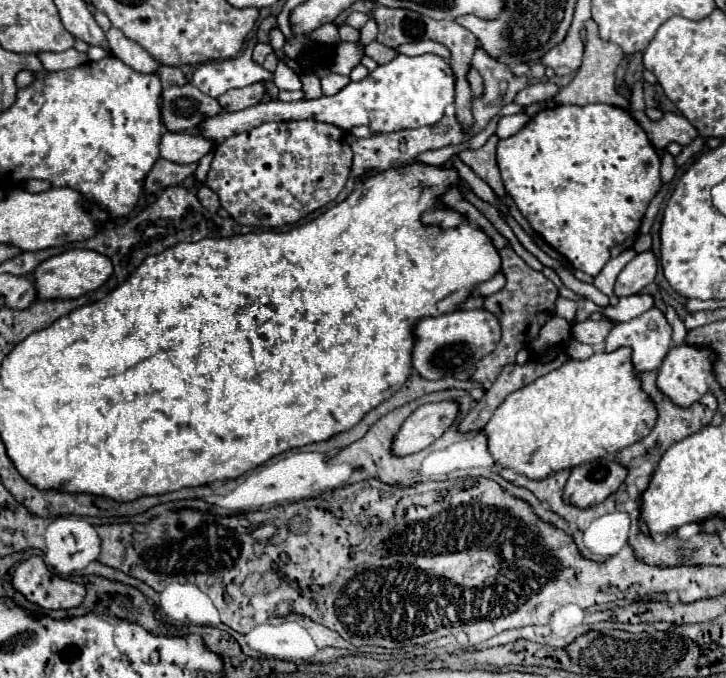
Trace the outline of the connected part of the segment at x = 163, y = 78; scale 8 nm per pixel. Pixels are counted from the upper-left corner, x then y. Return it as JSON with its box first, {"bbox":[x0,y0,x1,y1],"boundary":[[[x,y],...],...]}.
{"bbox":[156,64,186,88],"boundary":[[[160,64],[158,70],[156,70],[160,82],[164,88],[170,88],[170,86],[180,86],[180,84],[186,84],[186,76],[176,68],[176,66],[164,66]]]}

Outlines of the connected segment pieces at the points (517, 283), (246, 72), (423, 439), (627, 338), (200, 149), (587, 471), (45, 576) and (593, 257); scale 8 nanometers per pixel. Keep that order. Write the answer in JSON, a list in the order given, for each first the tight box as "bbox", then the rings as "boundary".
[{"bbox":[470,244,558,386],"boundary":[[[508,244],[506,248],[498,250],[500,254],[500,272],[506,278],[506,284],[502,290],[498,290],[496,294],[490,294],[484,298],[484,310],[492,312],[502,328],[502,338],[496,346],[496,350],[492,354],[488,354],[486,358],[482,358],[476,366],[474,372],[470,376],[470,380],[480,382],[484,386],[488,386],[486,382],[494,382],[502,368],[506,364],[514,364],[516,362],[516,354],[520,348],[528,348],[530,342],[536,340],[540,328],[554,316],[554,308],[556,308],[556,298],[558,298],[558,288],[542,274],[532,270],[516,252],[514,248]]]},{"bbox":[192,38,272,98],"boundary":[[[256,38],[252,39],[248,43],[247,50],[236,58],[200,64],[194,70],[192,84],[204,94],[218,98],[230,88],[244,88],[260,80],[270,80],[272,74],[252,60],[252,51],[257,43]]]},{"bbox":[392,402,458,456],"boundary":[[[438,402],[438,404],[424,404],[416,408],[400,426],[392,440],[392,454],[394,456],[408,456],[414,452],[424,450],[434,440],[438,440],[458,418],[458,404],[456,402]]]},{"bbox":[604,308,672,372],"boundary":[[[652,308],[648,312],[644,312],[638,318],[632,318],[630,322],[618,322],[612,326],[612,330],[608,332],[606,340],[604,340],[606,352],[614,352],[622,346],[628,346],[632,350],[632,364],[634,370],[640,372],[650,372],[650,370],[658,370],[662,360],[666,358],[666,354],[672,348],[672,328],[666,322],[664,314],[658,308]]]},{"bbox":[160,130,214,164],"boundary":[[[166,130],[160,140],[160,156],[176,164],[192,164],[206,156],[212,150],[212,146],[214,142],[200,134]]]},{"bbox":[562,456,628,508],"boundary":[[[604,456],[600,460],[576,466],[570,470],[562,498],[578,508],[596,506],[618,490],[626,474],[628,472],[616,464],[614,456]]]},{"bbox":[12,556,86,610],"boundary":[[[32,556],[16,568],[12,586],[44,610],[70,610],[80,606],[86,596],[82,584],[56,576],[46,568],[40,556]]]},{"bbox":[498,104,660,276],"boundary":[[[608,104],[556,106],[556,108],[544,108],[544,110],[540,110],[536,116],[530,118],[530,122],[518,134],[514,134],[514,136],[498,142],[498,164],[500,164],[502,182],[504,182],[506,192],[510,196],[514,196],[516,206],[520,208],[520,212],[528,220],[528,224],[534,228],[534,232],[538,232],[576,270],[582,270],[582,272],[586,272],[590,276],[598,276],[610,258],[616,258],[624,250],[632,248],[632,244],[636,242],[638,228],[640,228],[640,222],[644,218],[644,212],[646,212],[650,200],[654,198],[654,194],[660,190],[660,158],[658,158],[654,146],[650,144],[650,140],[646,138],[646,132],[642,130],[642,126],[626,110],[612,108]]]}]

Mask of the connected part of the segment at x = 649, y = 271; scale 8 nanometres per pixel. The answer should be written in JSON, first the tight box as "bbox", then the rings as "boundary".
{"bbox":[614,250,656,298],"boundary":[[[648,250],[644,254],[638,254],[634,260],[630,260],[624,270],[618,274],[614,284],[614,294],[618,298],[638,294],[644,286],[654,282],[656,276],[656,256]]]}

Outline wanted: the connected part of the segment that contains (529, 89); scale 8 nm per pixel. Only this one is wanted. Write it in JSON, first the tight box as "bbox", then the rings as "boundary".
{"bbox":[514,82,560,106],"boundary":[[[538,82],[538,84],[532,84],[532,86],[526,86],[522,88],[516,98],[514,98],[514,104],[520,104],[520,106],[528,106],[528,104],[534,104],[534,102],[540,102],[540,100],[550,100],[560,88],[556,84],[550,84],[550,82]]]}

